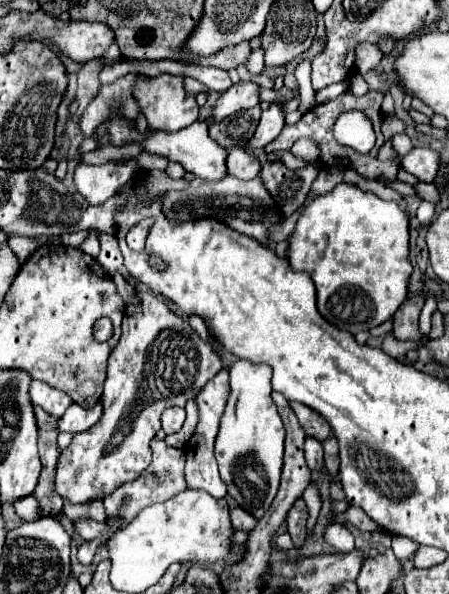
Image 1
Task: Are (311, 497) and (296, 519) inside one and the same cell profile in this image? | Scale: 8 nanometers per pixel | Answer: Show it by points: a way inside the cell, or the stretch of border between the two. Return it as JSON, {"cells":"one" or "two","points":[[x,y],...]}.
{"cells":"two","points":[[302,498],[304,499],[307,505],[307,509],[309,511],[309,518],[306,524],[307,539]]}

